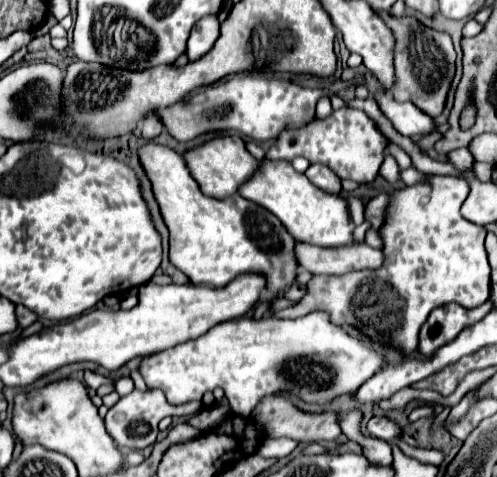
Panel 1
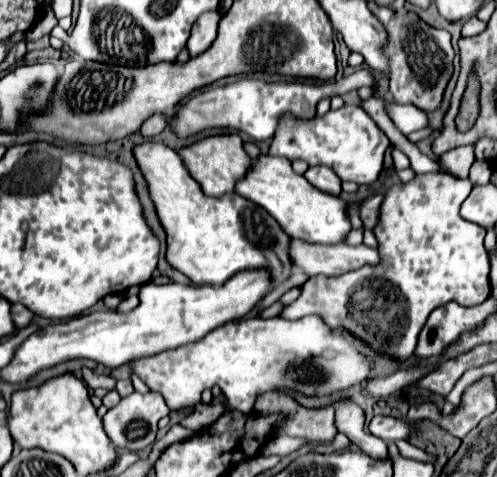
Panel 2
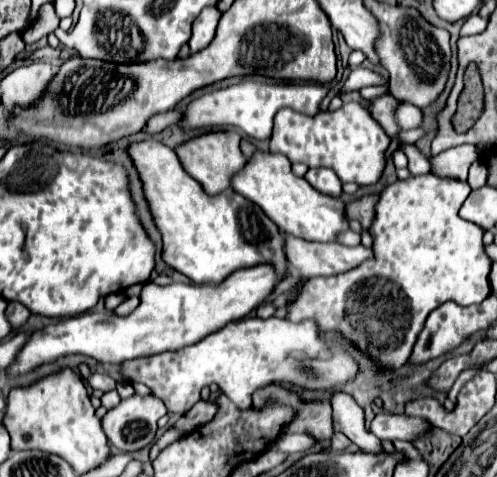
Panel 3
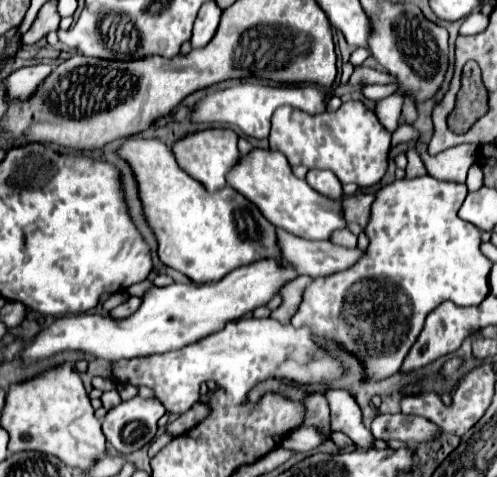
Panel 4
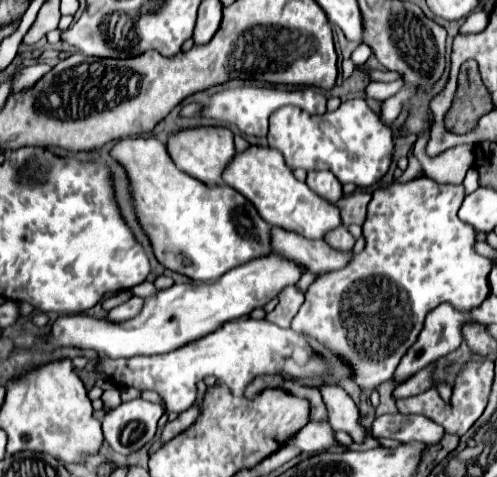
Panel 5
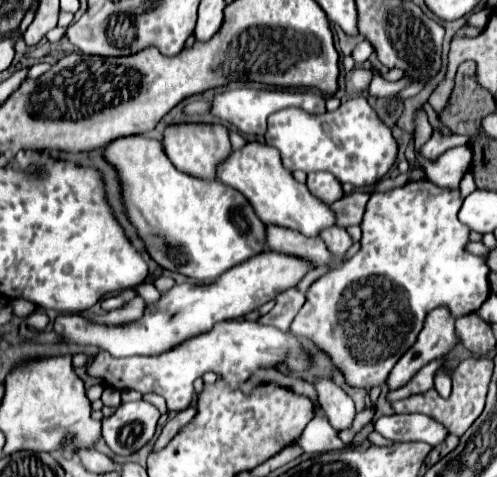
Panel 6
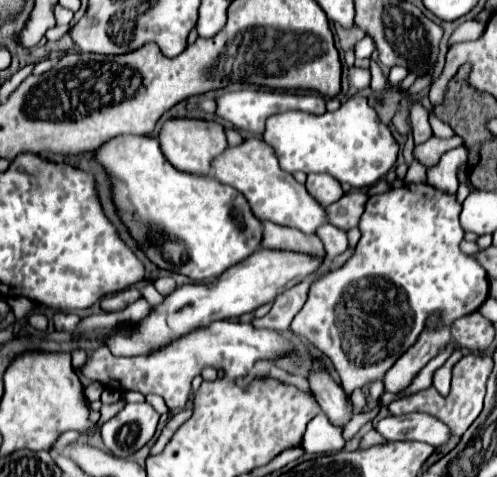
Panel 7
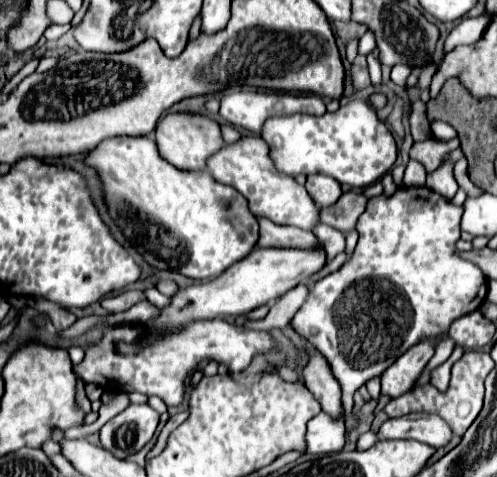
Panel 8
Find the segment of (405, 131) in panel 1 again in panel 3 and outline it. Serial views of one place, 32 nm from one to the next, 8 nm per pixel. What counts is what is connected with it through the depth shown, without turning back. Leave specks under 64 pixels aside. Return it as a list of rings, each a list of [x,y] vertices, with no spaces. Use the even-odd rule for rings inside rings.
[[[400,104],[394,110],[396,116],[396,124],[400,130],[412,130],[412,128],[420,128],[424,122],[424,114],[420,108],[412,106],[412,104]]]

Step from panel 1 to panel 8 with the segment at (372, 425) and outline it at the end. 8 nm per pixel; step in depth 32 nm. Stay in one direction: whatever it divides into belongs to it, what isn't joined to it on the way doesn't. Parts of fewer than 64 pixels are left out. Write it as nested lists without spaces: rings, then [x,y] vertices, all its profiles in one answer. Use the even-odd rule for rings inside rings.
[[[406,414],[400,418],[388,418],[380,426],[380,436],[386,440],[418,440],[434,448],[446,446],[452,438],[450,426],[436,414]]]

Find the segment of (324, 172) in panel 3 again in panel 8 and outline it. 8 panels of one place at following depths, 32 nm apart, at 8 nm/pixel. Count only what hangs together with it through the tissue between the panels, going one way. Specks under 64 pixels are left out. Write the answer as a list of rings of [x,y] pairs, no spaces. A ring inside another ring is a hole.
[[[310,174],[306,180],[306,190],[320,208],[334,204],[342,196],[340,184],[332,176],[326,176],[326,174]]]

